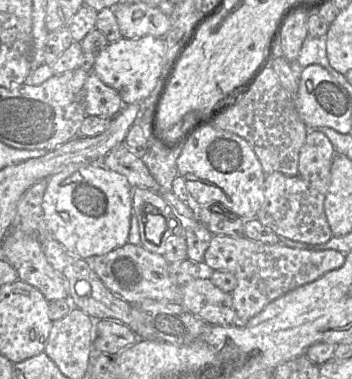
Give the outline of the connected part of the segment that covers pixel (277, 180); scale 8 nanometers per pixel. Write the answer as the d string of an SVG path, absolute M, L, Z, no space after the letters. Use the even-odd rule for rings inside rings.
M309 130L299 153L298 173L286 176L278 172L266 175L264 202L258 221L278 236L310 245L324 244L332 235L324 212L324 200L330 184L330 170L336 152L320 130Z

